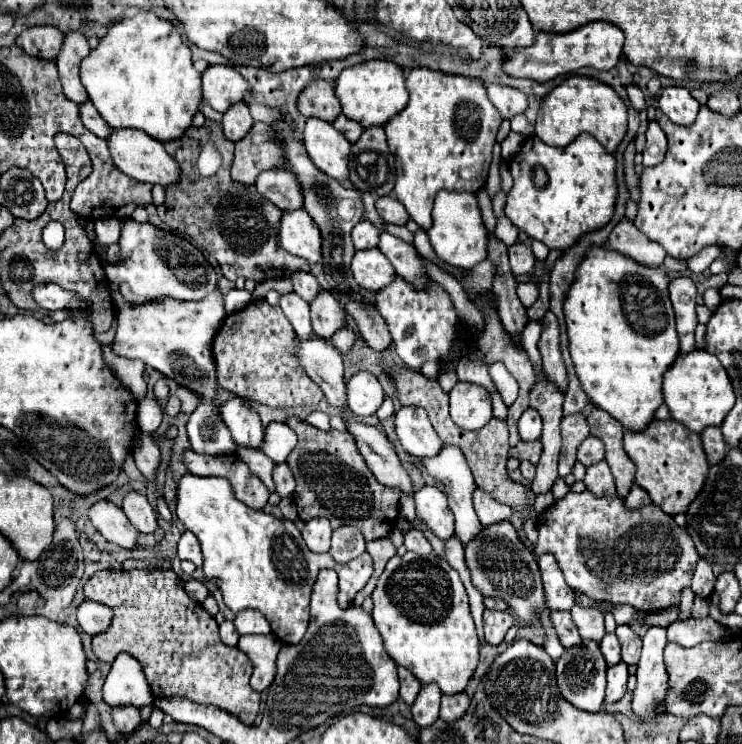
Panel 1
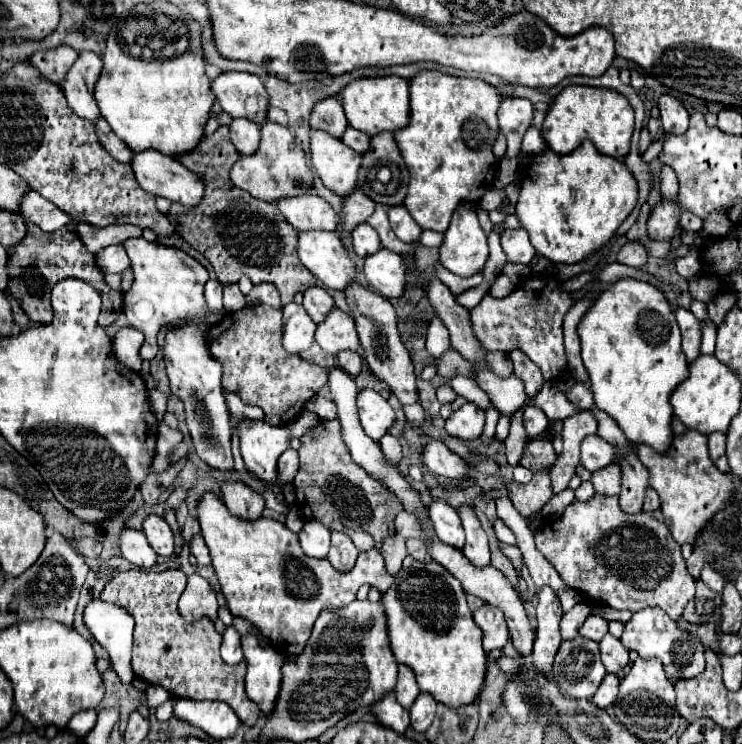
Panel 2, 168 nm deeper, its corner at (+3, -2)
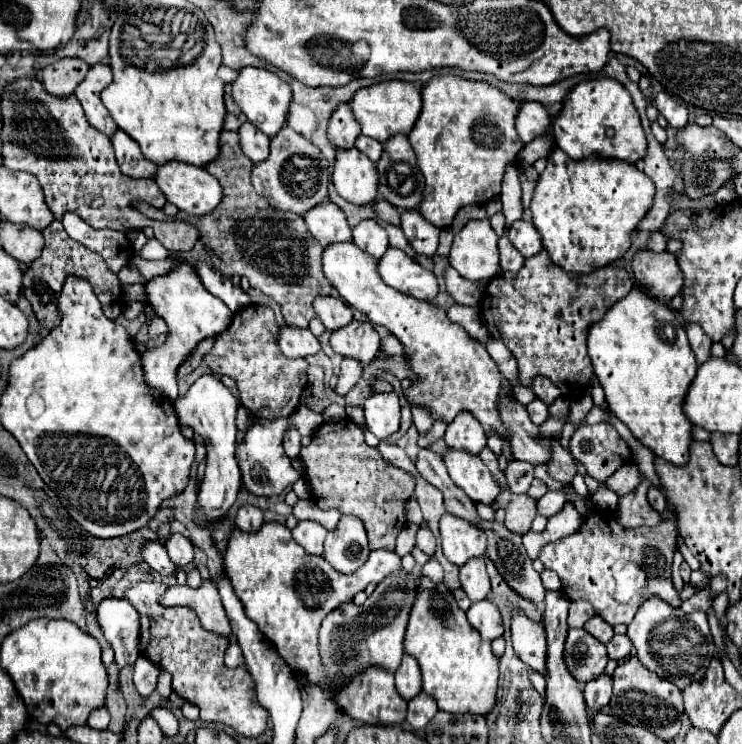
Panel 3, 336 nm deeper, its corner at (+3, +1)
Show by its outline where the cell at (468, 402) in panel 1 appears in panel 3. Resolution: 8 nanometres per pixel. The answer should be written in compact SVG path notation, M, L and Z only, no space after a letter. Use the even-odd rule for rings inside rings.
M458 415L458 419L446 429L446 447L468 451L478 455L486 447L486 435L482 435L482 425L472 415Z

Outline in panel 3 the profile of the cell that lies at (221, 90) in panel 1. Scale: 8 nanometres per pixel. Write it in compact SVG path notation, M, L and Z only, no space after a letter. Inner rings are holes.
M244 67L240 69L238 79L232 83L232 95L234 101L240 105L242 113L248 117L248 121L260 131L264 131L268 137L278 135L278 131L286 125L288 109L292 103L292 87L290 83L282 81L276 73L260 67Z

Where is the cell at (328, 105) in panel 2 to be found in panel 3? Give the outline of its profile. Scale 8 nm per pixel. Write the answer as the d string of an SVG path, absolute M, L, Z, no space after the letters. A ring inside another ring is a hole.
M344 103L342 107L338 107L338 111L334 111L334 115L330 117L330 125L328 125L330 141L340 149L352 149L360 133L362 133L360 125L352 115L350 105Z

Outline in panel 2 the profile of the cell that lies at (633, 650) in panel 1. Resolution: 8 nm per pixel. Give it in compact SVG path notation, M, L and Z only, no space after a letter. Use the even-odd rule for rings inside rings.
M646 608L642 612L636 612L630 622L624 626L622 644L628 650L636 650L642 658L658 658L664 664L664 670L670 680L678 678L692 678L694 674L700 674L704 670L704 654L702 654L702 642L678 628L674 620L668 618L664 610L658 608Z

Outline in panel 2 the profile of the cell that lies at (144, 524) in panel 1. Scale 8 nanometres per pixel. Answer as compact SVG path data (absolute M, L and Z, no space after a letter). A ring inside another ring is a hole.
M150 514L142 522L142 532L146 534L150 546L154 546L154 552L160 556L172 556L174 550L174 536L170 532L170 526L162 516Z

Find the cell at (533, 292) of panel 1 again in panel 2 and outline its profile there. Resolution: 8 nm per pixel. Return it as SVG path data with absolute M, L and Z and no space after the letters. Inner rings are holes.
M500 274L500 276L496 278L496 282L492 284L492 288L490 288L490 294L496 296L496 298L506 298L508 294L514 292L514 288L516 288L516 286L514 286L506 276Z

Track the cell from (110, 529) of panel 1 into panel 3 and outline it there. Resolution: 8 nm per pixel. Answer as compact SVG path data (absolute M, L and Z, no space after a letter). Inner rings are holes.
M158 541L146 543L146 547L142 547L142 557L160 575L174 575L176 573L176 565L170 561L166 549Z

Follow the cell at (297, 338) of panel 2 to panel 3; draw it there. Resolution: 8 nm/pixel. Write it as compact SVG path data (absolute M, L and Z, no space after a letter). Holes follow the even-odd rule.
M282 327L280 329L280 349L286 357L310 357L320 351L320 341L310 329L296 329L296 327Z

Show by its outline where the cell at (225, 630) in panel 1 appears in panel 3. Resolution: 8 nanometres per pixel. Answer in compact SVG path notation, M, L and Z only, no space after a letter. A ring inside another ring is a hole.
M230 643L228 651L226 651L226 667L242 667L246 665L246 659L242 655L242 649L238 643Z

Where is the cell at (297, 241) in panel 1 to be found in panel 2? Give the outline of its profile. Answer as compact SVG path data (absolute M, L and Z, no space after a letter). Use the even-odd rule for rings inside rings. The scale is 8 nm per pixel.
M302 230L298 232L296 240L296 252L300 262L328 288L332 290L344 290L346 284L356 280L356 264L350 260L344 244L340 242L340 236L336 232L324 232L324 230Z

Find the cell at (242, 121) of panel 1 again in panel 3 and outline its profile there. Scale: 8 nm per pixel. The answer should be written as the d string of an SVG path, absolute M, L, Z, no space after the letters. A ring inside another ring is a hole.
M242 123L240 127L240 145L242 151L254 161L260 163L266 159L266 155L270 153L270 137L264 135L258 127L254 127L252 123Z

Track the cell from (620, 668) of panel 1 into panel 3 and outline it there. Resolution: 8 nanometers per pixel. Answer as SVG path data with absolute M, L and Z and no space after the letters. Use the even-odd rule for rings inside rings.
M600 675L598 679L592 679L584 685L584 699L586 699L586 707L590 709L602 709L608 705L612 697L612 677L608 675Z

